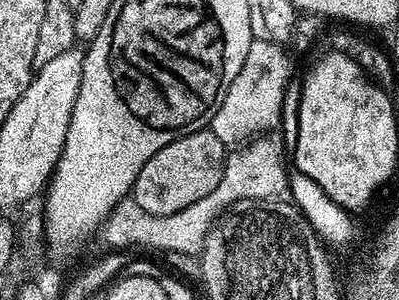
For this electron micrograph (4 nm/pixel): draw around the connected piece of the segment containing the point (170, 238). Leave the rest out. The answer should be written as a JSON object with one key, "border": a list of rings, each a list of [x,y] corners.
{"border":[[[263,140],[260,144],[253,145],[244,154],[243,160],[228,159],[217,190],[205,194],[205,198],[197,198],[193,206],[185,206],[185,210],[174,212],[169,217],[169,222],[162,216],[144,214],[134,199],[120,200],[114,210],[115,224],[119,224],[118,247],[127,250],[132,247],[130,244],[136,244],[139,248],[160,248],[163,252],[202,253],[203,245],[211,234],[211,226],[222,213],[239,200],[282,197],[288,187],[288,173],[287,168],[283,169],[282,142]]]}

